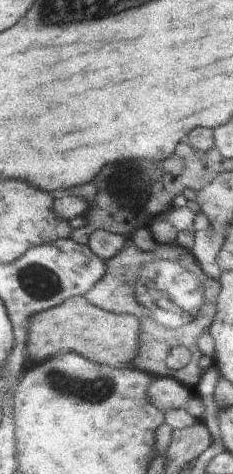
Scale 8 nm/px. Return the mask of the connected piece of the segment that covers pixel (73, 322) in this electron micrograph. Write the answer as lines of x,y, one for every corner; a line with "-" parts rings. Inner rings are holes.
85,296
70,297
58,306
33,314
28,328
28,357
35,361
45,361
55,353
75,351
98,364
123,369
131,367
138,354
140,321
137,317
105,311
89,303

